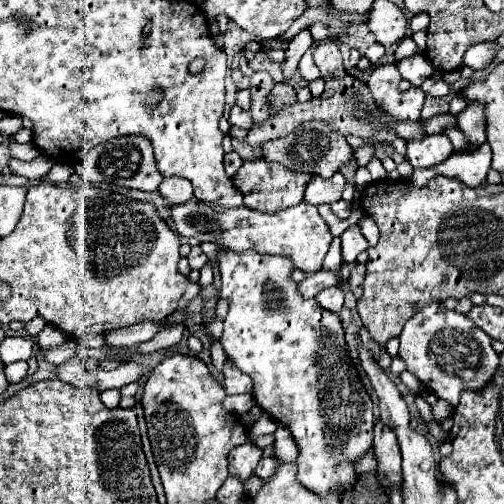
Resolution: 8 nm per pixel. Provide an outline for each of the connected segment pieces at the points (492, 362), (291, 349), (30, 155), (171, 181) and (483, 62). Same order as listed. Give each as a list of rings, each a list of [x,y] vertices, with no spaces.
[[[431,303],[415,313],[405,323],[399,341],[399,357],[405,361],[407,371],[451,407],[459,405],[463,391],[483,391],[499,367],[499,355],[491,347],[491,337],[475,327],[467,315],[445,309],[443,303]]]
[[[221,247],[221,299],[229,299],[221,345],[227,357],[253,379],[257,405],[277,423],[283,423],[299,447],[297,479],[317,495],[327,495],[337,487],[351,489],[355,469],[351,459],[367,453],[373,445],[373,401],[367,395],[345,347],[341,321],[335,313],[319,307],[315,299],[305,299],[291,281],[291,259],[281,255],[259,255],[255,251],[235,253]]]
[[[29,141],[29,143],[25,143],[25,145],[19,145],[19,143],[11,145],[11,155],[13,155],[15,159],[21,159],[21,161],[31,161],[31,159],[39,157],[41,151],[35,149],[33,141]]]
[[[165,177],[159,191],[171,205],[187,203],[193,197],[191,183],[187,179],[179,179],[179,177]]]
[[[477,43],[473,47],[469,47],[463,55],[463,65],[475,69],[475,71],[481,71],[485,67],[489,67],[491,59],[493,59],[493,43]]]

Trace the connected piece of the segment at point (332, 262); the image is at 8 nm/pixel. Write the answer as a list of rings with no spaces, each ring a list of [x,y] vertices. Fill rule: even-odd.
[[[335,237],[335,239],[331,241],[329,253],[325,255],[323,269],[333,271],[333,273],[339,277],[339,285],[343,283],[343,277],[341,277],[341,265],[343,265],[343,257],[341,257],[341,239],[339,239],[339,237]]]

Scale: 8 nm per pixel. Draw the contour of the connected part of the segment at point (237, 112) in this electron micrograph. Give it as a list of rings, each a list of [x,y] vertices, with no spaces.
[[[233,105],[231,111],[229,111],[229,123],[233,127],[243,127],[243,129],[249,129],[253,125],[253,117],[249,111],[243,111],[239,105]]]

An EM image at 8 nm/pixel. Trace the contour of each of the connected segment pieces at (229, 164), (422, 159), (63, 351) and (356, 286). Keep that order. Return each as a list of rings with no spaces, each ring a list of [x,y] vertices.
[[[231,151],[231,153],[225,153],[225,173],[229,175],[229,177],[233,177],[235,173],[237,173],[237,169],[243,165],[243,159],[239,157],[239,153],[237,151]]]
[[[427,135],[419,141],[407,143],[407,161],[413,167],[435,167],[453,153],[453,145],[447,135]]]
[[[67,339],[63,345],[59,345],[59,347],[55,347],[55,349],[47,349],[47,351],[45,351],[45,357],[47,357],[47,361],[51,361],[53,365],[61,365],[61,363],[69,361],[69,359],[75,355],[75,351],[77,351],[77,341]]]
[[[355,265],[351,269],[351,277],[349,277],[349,287],[355,293],[355,297],[359,297],[363,293],[363,279],[365,279],[365,265]]]

